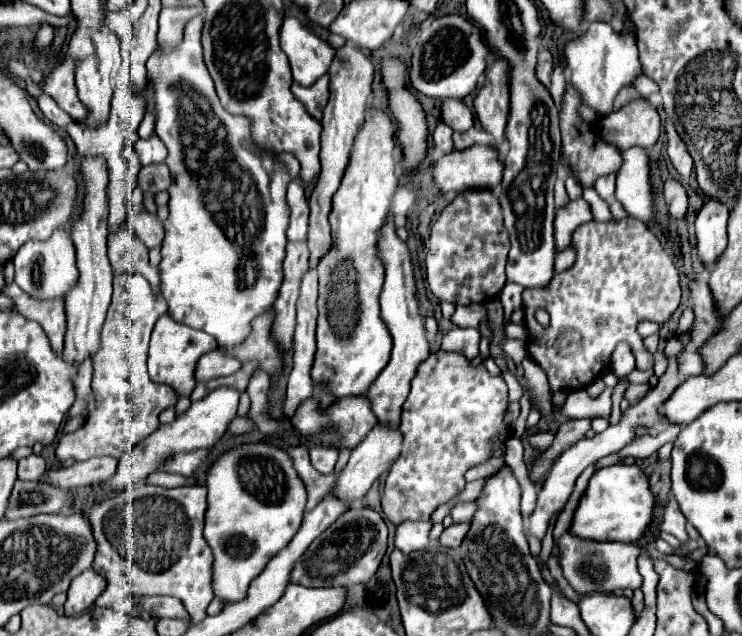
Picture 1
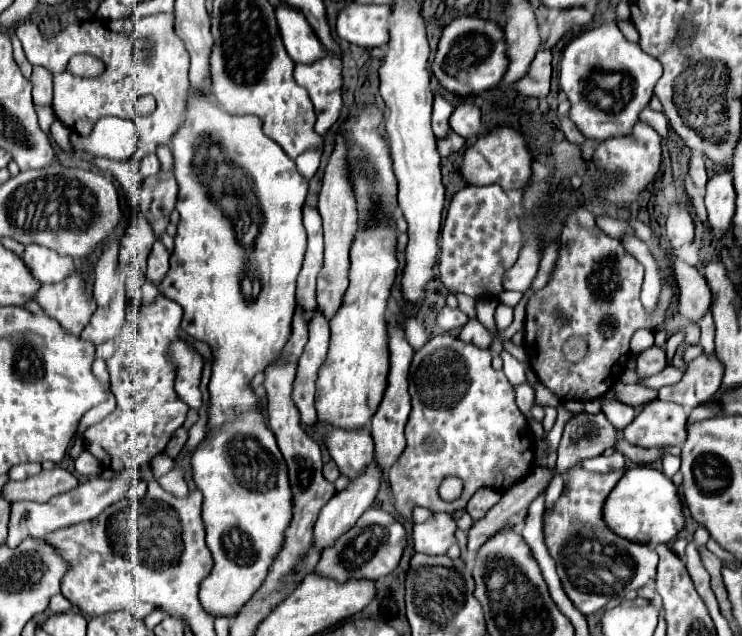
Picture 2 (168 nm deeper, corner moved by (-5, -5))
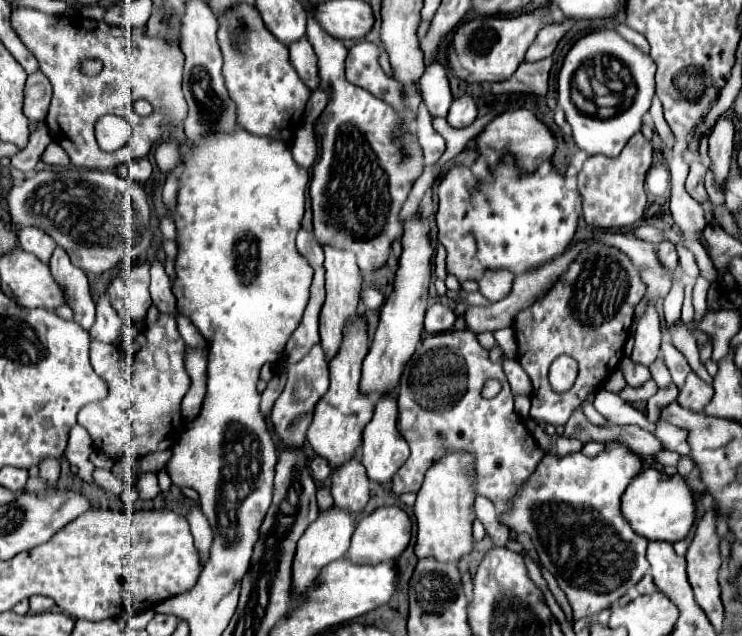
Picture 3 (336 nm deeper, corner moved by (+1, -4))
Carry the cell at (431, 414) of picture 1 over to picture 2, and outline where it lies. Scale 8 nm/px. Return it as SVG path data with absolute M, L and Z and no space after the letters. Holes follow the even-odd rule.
M450 333L434 335L420 351L414 353L412 363L410 363L410 373L408 373L408 391L410 391L410 397L412 397L412 411L410 411L408 425L406 425L406 441L408 441L408 445L406 445L404 453L400 455L400 461L396 461L396 465L392 465L390 475L388 475L388 477L390 477L392 493L394 493L396 511L398 511L406 521L412 521L412 509L414 509L416 505L426 507L426 509L430 509L430 511L448 511L448 513L454 513L454 511L458 511L458 509L464 509L466 503L468 503L468 499L470 499L478 489L490 487L490 489L506 491L506 489L514 487L516 483L524 481L524 479L528 477L528 473L532 471L532 467L534 467L534 455L536 455L536 451L534 451L534 435L532 435L532 431L530 431L530 427L528 427L526 417L520 413L520 409L518 409L518 405L516 405L514 387L508 383L508 379L506 379L506 375L504 375L502 371L494 371L494 369L492 369L490 361L492 361L490 349L480 349L480 347L476 347L476 345L472 345L472 343L464 343L464 341L460 341L458 337L452 337ZM448 475L458 477L458 479L462 479L462 483L464 483L462 495L460 495L456 501L444 501L444 499L438 495L438 487L440 487L440 483L444 481L444 477L448 477Z

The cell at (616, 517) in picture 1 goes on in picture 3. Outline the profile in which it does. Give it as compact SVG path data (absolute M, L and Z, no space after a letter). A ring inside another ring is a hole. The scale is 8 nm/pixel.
M644 468L626 488L622 494L620 504L622 516L628 520L630 528L644 536L648 542L666 540L666 542L678 542L686 538L694 524L694 496L692 490L686 486L684 478L680 474L668 476L662 470L656 468Z

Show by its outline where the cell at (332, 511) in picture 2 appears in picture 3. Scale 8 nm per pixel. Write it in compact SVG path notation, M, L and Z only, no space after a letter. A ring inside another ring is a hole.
M334 504L328 510L320 512L320 516L310 524L310 528L306 528L302 538L298 540L294 566L292 566L292 572L294 572L294 596L292 596L294 600L292 600L292 604L296 604L296 600L310 588L310 584L314 582L314 578L318 576L322 566L330 564L332 560L338 560L346 554L346 550L350 546L350 536L354 532L354 526L356 526L354 516L350 516L350 512L342 512Z

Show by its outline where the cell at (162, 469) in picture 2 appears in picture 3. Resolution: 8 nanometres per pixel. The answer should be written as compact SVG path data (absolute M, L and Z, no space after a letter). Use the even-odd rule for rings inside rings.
M146 472L138 478L138 490L140 490L140 500L154 500L160 494L158 488L158 478L156 472Z

